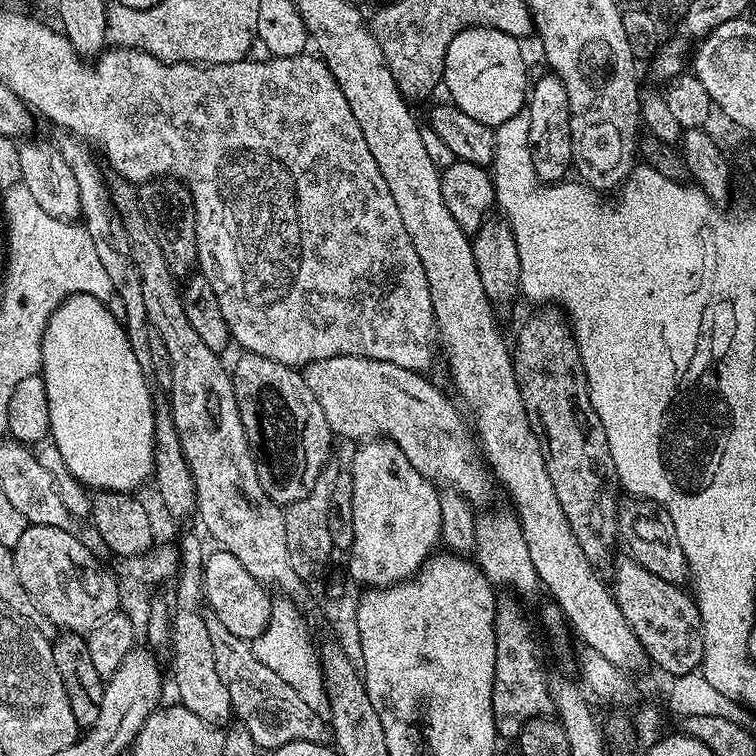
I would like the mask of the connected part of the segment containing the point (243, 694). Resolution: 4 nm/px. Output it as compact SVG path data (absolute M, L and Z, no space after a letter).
M205 615L204 621L206 634L210 634L210 647L214 650L214 666L218 666L218 678L222 678L226 694L230 694L235 719L250 730L250 738L254 738L257 749L275 750L290 742L321 743L326 736L325 717L314 714L270 666L258 662L249 641L238 638L238 634L230 634L214 615Z

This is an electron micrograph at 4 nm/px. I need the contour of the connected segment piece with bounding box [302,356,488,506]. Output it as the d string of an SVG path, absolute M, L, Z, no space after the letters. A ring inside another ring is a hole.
M335 356L316 360L303 369L302 375L304 375L303 387L310 393L314 403L322 406L326 422L339 439L341 436L344 440L356 440L355 442L367 442L377 438L391 440L405 452L414 469L418 470L427 481L460 493L465 500L476 506L487 498L488 484L484 481L485 469L478 459L478 452L474 447L474 440L465 417L463 420L456 413L455 406L425 379L425 375L365 356Z

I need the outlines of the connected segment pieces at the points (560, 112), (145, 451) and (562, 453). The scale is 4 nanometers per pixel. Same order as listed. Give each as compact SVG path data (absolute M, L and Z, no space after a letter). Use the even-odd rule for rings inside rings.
M555 74L535 77L526 96L526 109L530 114L529 149L532 152L534 172L538 180L554 184L565 179L572 168L570 146L570 102L566 98L566 86Z
M90 294L67 296L48 319L40 363L50 406L50 440L77 483L88 490L125 494L149 483L156 449L156 409L148 390L149 377L138 366L124 325L114 318L107 303Z
M552 306L536 310L536 313L521 326L520 333L516 336L516 345L513 343L510 351L514 374L522 396L522 406L540 443L542 458L546 462L546 474L550 474L550 482L554 482L554 494L558 494L562 514L566 514L566 522L570 530L574 530L574 538L578 538L582 554L586 554L586 558L594 566L600 566L611 554L612 547L618 544L618 488L615 483L608 484L608 476L610 480L613 467L606 442L606 430L592 405L584 360L578 354L576 339L572 337L571 327L563 311Z

